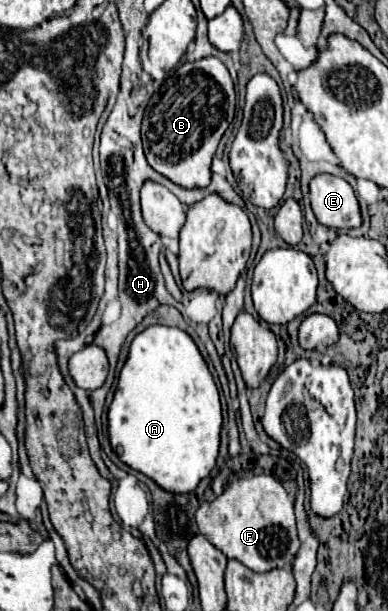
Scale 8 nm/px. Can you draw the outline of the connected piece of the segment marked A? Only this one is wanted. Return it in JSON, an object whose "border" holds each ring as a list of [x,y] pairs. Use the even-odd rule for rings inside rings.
{"border":[[[151,325],[133,339],[129,359],[121,369],[107,417],[111,447],[119,455],[119,459],[131,469],[153,479],[161,489],[167,489],[169,493],[193,493],[199,481],[205,479],[215,467],[223,427],[219,391],[195,341],[183,329]]]}

